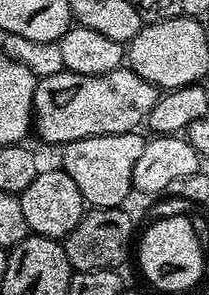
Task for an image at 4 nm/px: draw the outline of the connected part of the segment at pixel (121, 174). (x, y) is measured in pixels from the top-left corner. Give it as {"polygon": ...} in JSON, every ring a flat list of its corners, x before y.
{"polygon":[[134,130,102,137,82,137,63,144,62,169,73,178,74,185,78,185,78,193,82,193,89,208,124,207,127,204,128,194,134,191,134,165,138,165,138,157,146,142,145,136,140,134,139,130]]}

